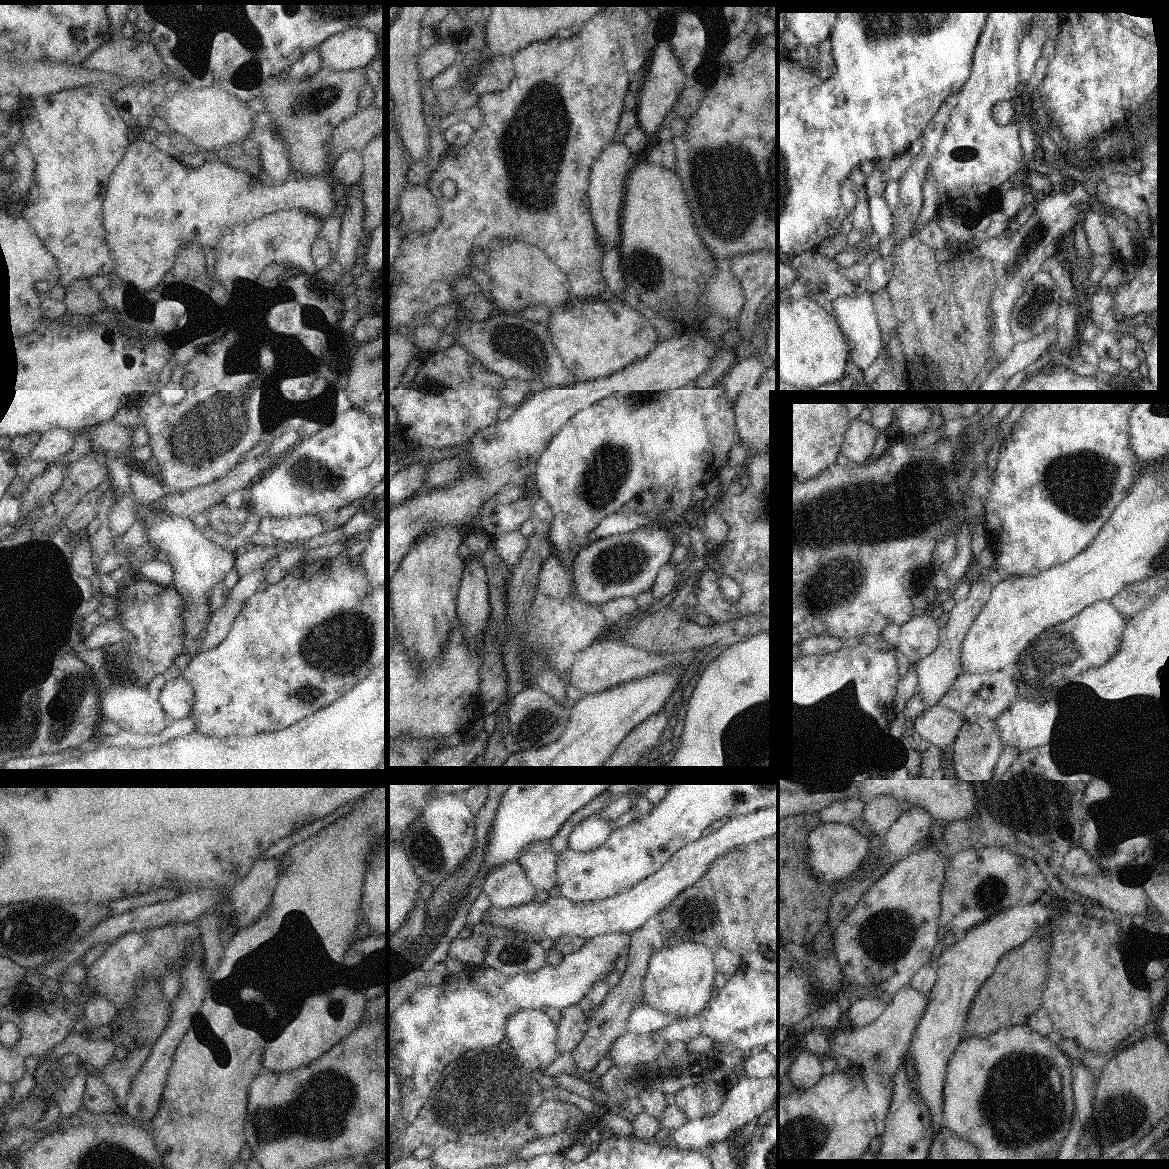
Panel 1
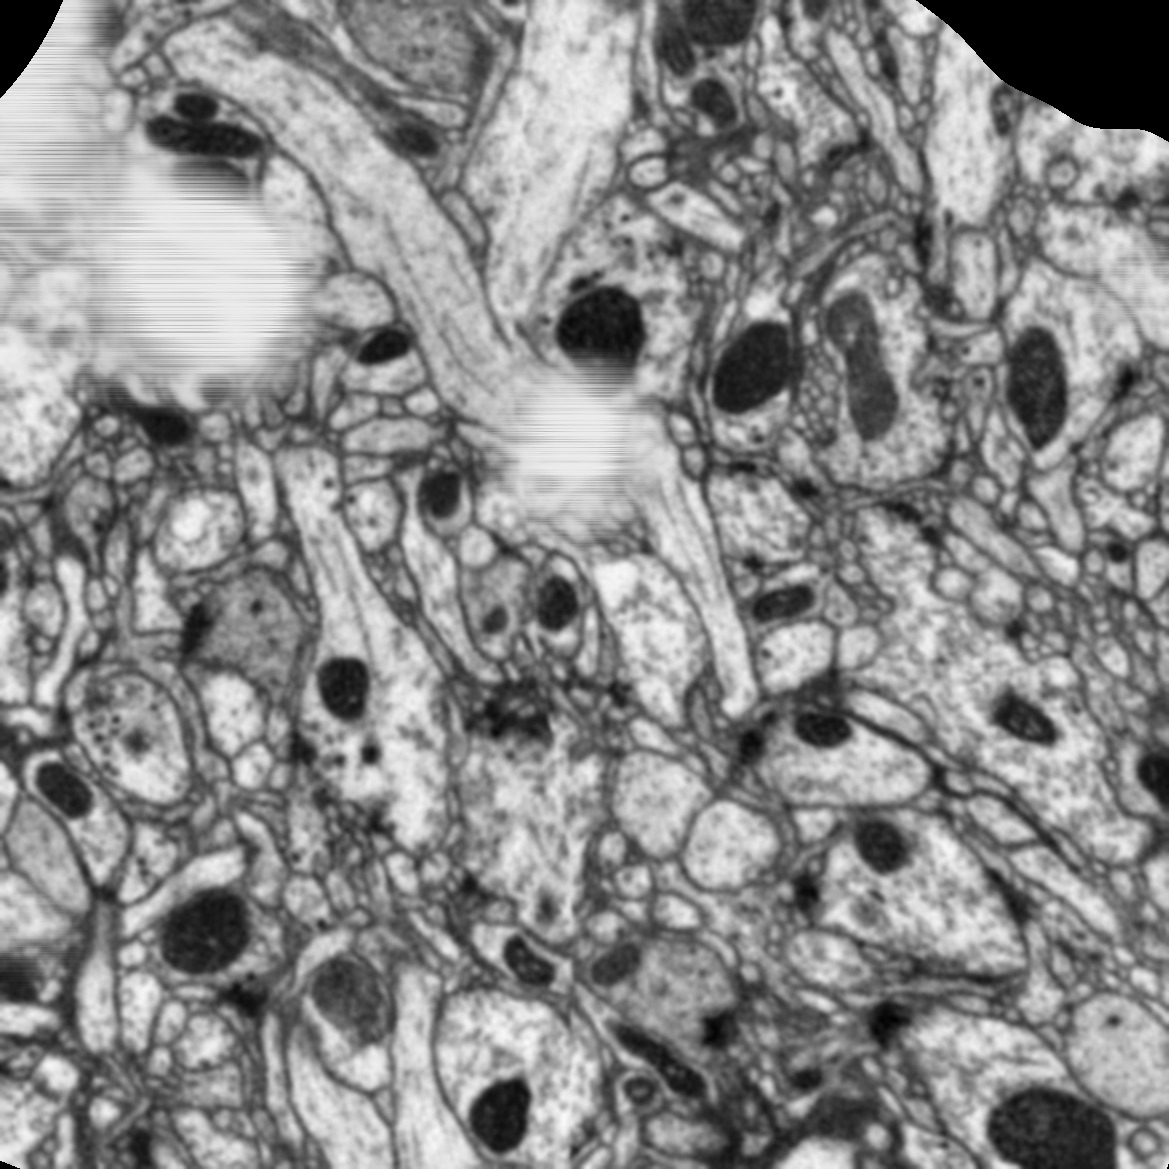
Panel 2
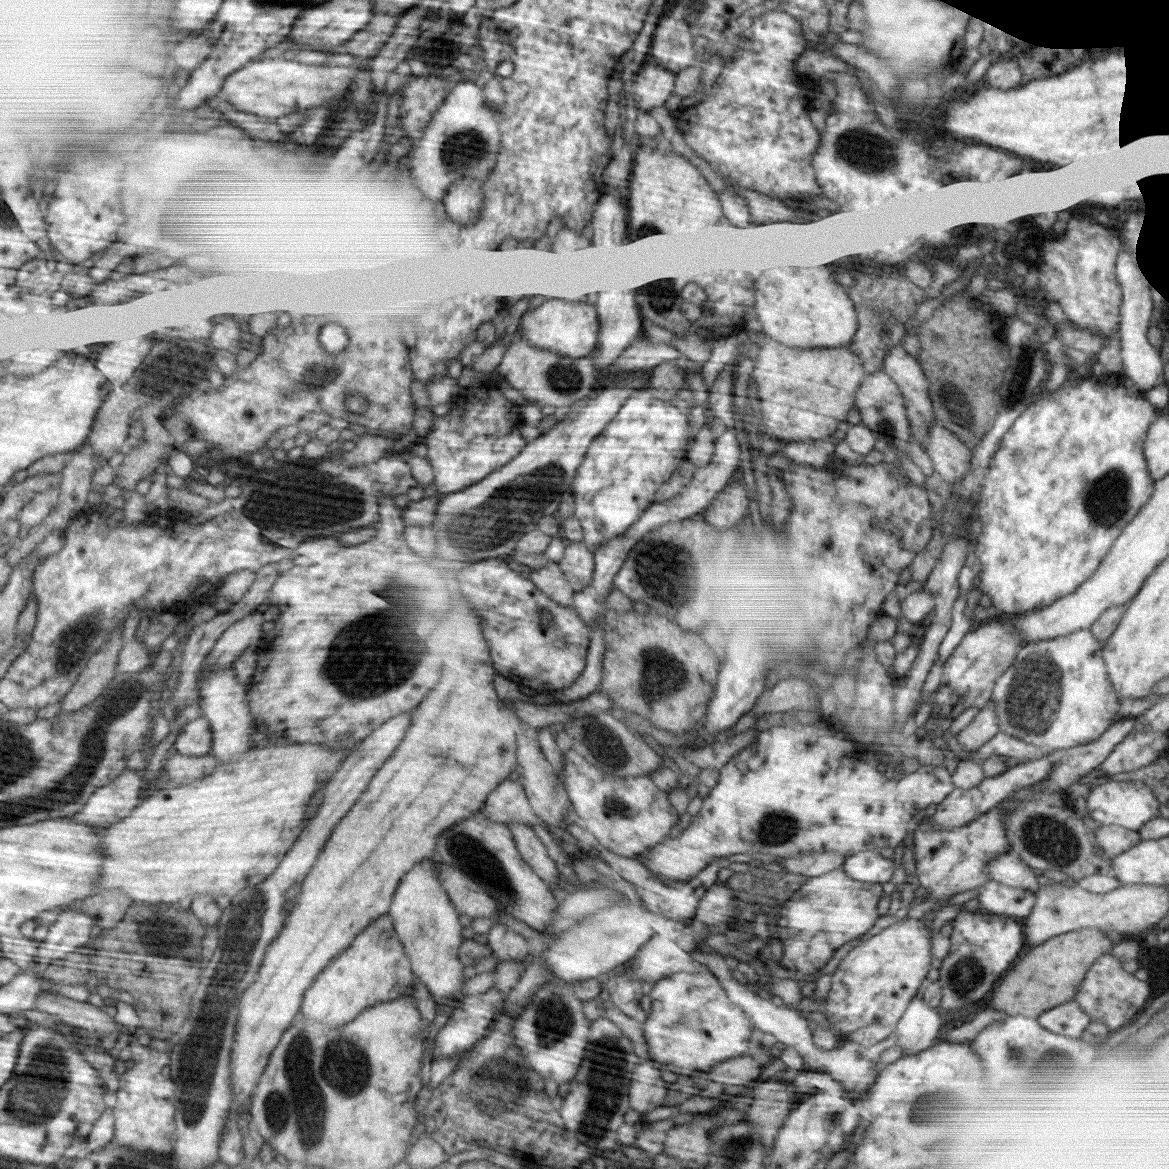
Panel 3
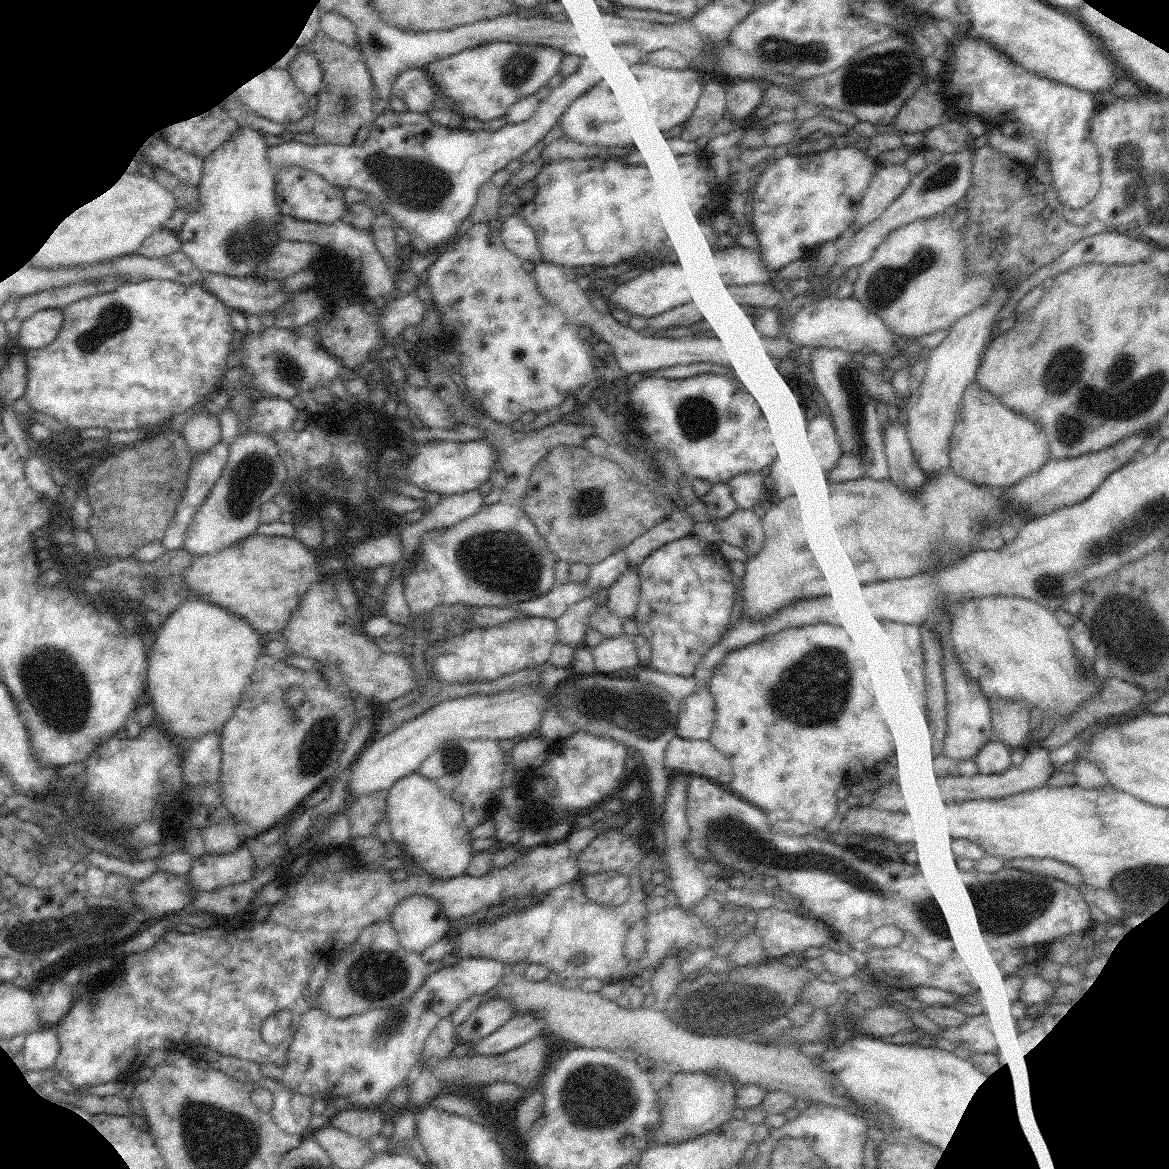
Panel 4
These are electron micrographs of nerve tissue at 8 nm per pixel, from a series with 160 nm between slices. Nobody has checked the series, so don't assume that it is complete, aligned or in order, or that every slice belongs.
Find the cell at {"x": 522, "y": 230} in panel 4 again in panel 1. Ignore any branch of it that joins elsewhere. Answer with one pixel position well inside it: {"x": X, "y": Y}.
{"x": 879, "y": 815}

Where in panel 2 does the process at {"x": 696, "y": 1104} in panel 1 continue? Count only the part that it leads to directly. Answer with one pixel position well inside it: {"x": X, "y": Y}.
{"x": 85, "y": 491}

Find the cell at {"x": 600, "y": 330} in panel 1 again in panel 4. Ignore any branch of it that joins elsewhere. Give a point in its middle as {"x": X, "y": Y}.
{"x": 430, "y": 825}

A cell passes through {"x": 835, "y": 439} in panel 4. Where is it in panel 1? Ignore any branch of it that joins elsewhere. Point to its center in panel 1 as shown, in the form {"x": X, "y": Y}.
{"x": 506, "y": 886}

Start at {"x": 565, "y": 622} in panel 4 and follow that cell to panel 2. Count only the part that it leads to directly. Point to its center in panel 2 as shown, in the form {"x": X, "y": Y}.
{"x": 577, "y": 529}

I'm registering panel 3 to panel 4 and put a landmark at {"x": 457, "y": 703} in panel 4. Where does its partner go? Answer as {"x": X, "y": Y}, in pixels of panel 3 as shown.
{"x": 605, "y": 410}

